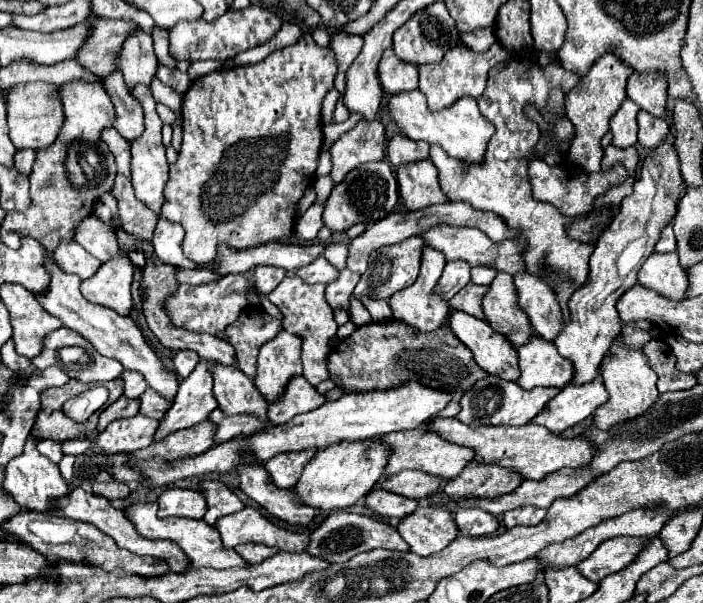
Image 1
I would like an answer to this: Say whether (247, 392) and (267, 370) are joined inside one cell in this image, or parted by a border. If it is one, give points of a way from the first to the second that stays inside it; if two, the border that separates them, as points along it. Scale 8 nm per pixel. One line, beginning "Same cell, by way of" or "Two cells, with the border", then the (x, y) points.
Two cells, with the border (253, 379), (256, 388), (258, 388), (260, 394), (268, 402)

